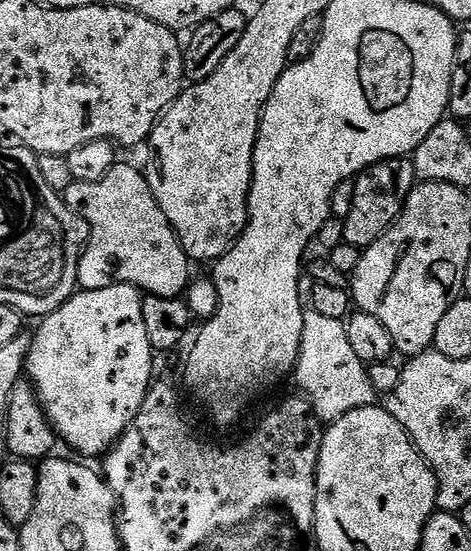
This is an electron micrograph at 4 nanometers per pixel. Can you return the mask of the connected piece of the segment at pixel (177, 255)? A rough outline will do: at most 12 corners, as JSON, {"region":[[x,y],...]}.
{"region":[[125,161],[66,203],[90,227],[83,291],[177,299],[192,260]]}

